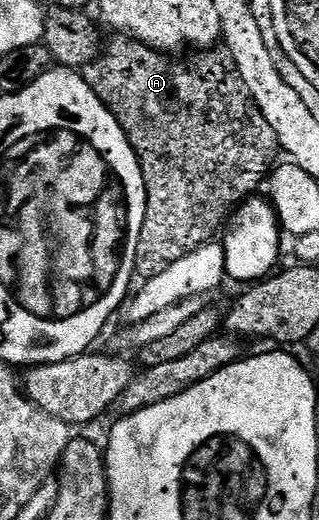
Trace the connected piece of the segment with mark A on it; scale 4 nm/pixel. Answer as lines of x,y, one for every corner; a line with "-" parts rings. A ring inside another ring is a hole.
114,37
110,44
109,42
105,44
100,56
84,68
86,84
92,89
92,93
96,93
100,102
113,113
120,129
124,129
124,133
136,153
144,177
146,212
144,213
144,225
140,229
140,241
136,245
136,265
134,266
137,278
142,281
164,273
164,269
168,269
168,265
176,265
176,261
180,261
180,257
188,257
188,253
192,253
203,247
205,243
211,242
217,236
214,234
217,231
219,234
223,230
224,224
229,220
235,208
251,198
257,192
254,190
261,183
263,186
267,182
276,163
274,158
280,155
276,133
264,119
264,114
254,104
248,89
245,88
244,81
241,80
240,73
237,71
236,61
233,60
229,52
225,49
202,49
191,55
194,56
187,63
173,63
170,60
173,58
167,57
161,51
154,50
153,47
139,43
137,39

